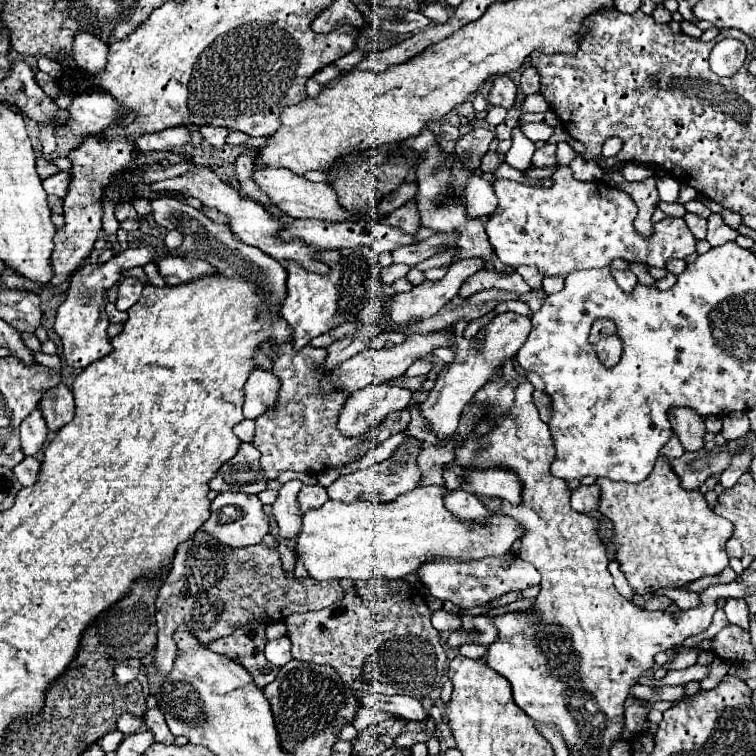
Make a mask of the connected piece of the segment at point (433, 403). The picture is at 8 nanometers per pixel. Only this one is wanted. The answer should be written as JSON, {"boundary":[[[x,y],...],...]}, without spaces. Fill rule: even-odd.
{"boundary":[[[505,312],[495,316],[485,328],[481,328],[473,338],[463,338],[467,322],[460,320],[454,325],[454,333],[457,336],[457,354],[455,362],[443,366],[439,372],[433,390],[429,392],[429,398],[419,404],[419,414],[429,422],[425,430],[431,430],[439,440],[445,440],[455,434],[459,416],[463,412],[463,406],[471,402],[475,392],[491,382],[495,378],[495,370],[507,360],[513,360],[523,342],[527,340],[531,332],[531,320],[527,316],[515,314],[515,312]],[[475,338],[483,338],[483,346],[475,346]]]}

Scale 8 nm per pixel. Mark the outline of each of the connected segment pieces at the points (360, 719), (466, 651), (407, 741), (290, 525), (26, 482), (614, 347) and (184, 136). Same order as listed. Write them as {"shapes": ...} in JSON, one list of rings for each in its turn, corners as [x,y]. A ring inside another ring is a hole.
{"shapes":[[[[363,706],[359,712],[357,712],[357,718],[355,718],[355,728],[361,728],[361,726],[373,726],[373,724],[379,724],[379,722],[385,722],[389,718],[397,718],[395,714],[387,714],[383,710],[371,710],[367,706]]],[[[463,644],[459,648],[459,652],[467,658],[483,658],[485,652],[487,652],[487,646],[481,646],[481,644]]],[[[404,732],[395,739],[394,747],[411,748],[415,743],[426,742],[430,738],[431,736],[424,732]]],[[[289,480],[281,486],[279,498],[273,504],[273,516],[279,524],[279,536],[281,538],[295,538],[299,534],[299,526],[303,520],[303,514],[297,506],[297,492],[301,490],[301,480]]],[[[23,458],[23,462],[19,462],[13,472],[17,476],[17,480],[23,484],[23,486],[33,486],[37,482],[37,476],[39,476],[39,470],[41,470],[41,462],[37,458]]],[[[597,320],[597,328],[593,328],[593,346],[597,346],[597,356],[599,360],[605,364],[605,366],[615,366],[621,358],[621,340],[617,338],[617,330],[615,330],[615,324],[611,320]],[[597,332],[597,336],[595,336]]],[[[191,126],[187,128],[165,128],[161,132],[151,132],[145,136],[135,138],[133,146],[139,152],[149,152],[149,150],[171,150],[175,146],[183,146],[191,140]]]]}

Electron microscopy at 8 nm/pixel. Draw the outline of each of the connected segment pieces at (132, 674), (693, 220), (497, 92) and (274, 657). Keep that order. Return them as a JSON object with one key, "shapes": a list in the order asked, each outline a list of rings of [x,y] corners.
{"shapes":[[[[137,658],[121,660],[121,662],[115,666],[115,680],[117,680],[119,684],[125,684],[125,682],[135,680],[137,674],[139,674],[139,666],[141,666],[141,660],[137,660]]],[[[687,212],[687,214],[685,214],[685,222],[687,222],[691,234],[693,234],[697,240],[703,240],[703,238],[705,238],[705,234],[707,234],[707,222],[705,222],[705,218]]],[[[497,76],[493,90],[489,94],[489,104],[503,106],[505,110],[509,110],[515,104],[515,96],[517,96],[517,86],[511,82],[511,78],[509,76]]],[[[287,636],[277,640],[267,640],[265,658],[275,666],[285,666],[291,660],[291,640]]]]}

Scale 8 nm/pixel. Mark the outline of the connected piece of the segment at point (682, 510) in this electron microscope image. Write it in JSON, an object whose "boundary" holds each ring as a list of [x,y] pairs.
{"boundary":[[[659,458],[651,476],[639,484],[627,482],[613,482],[607,478],[597,480],[601,488],[601,504],[599,512],[607,514],[615,526],[615,546],[617,546],[617,560],[621,570],[625,572],[631,588],[637,594],[653,594],[665,588],[685,588],[689,582],[721,574],[727,568],[729,558],[725,554],[725,544],[733,536],[733,524],[725,518],[719,518],[705,502],[699,490],[685,490],[679,484],[679,478],[669,466],[667,458]]]}

